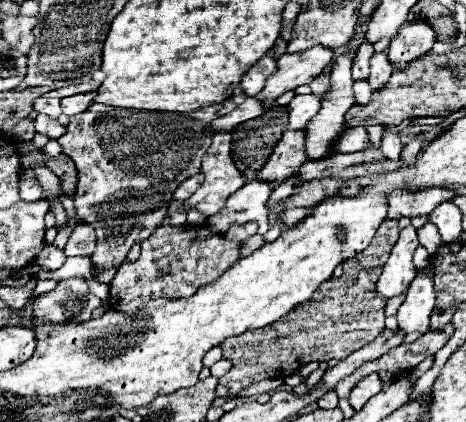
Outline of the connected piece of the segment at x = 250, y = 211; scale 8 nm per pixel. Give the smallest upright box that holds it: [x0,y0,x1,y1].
[207,180,273,235]

